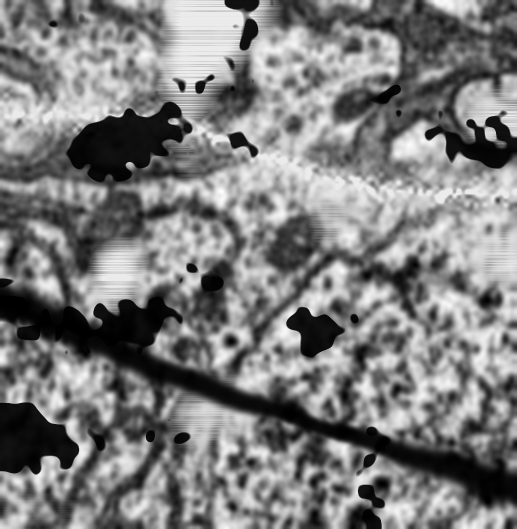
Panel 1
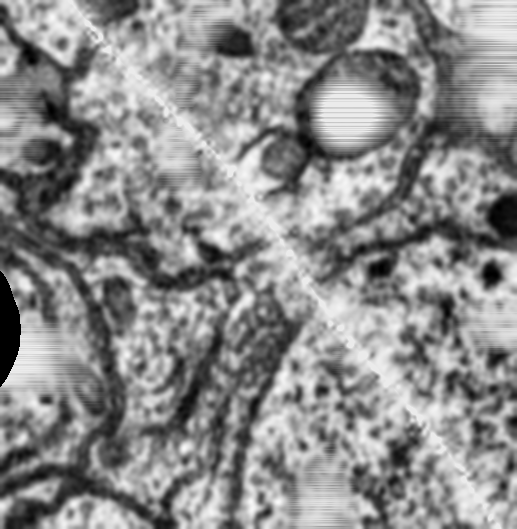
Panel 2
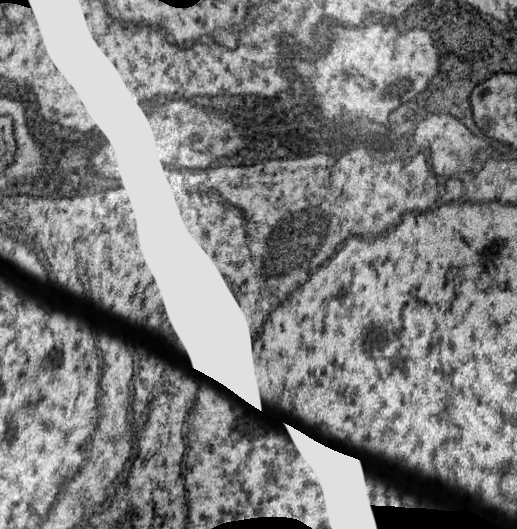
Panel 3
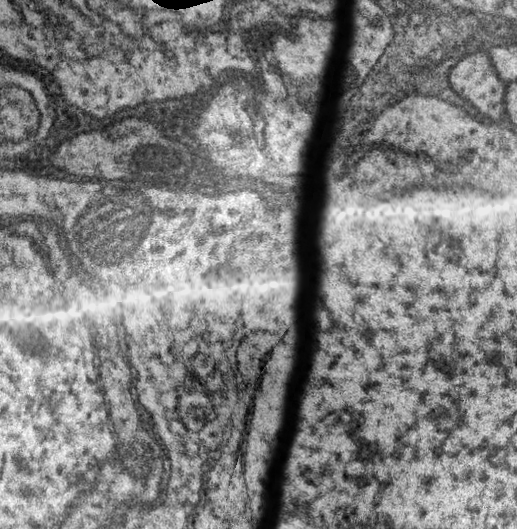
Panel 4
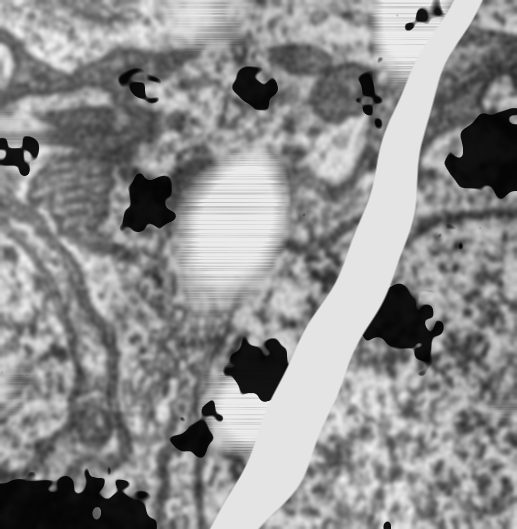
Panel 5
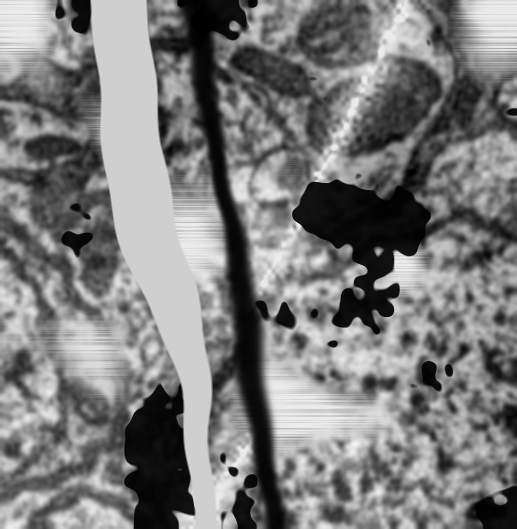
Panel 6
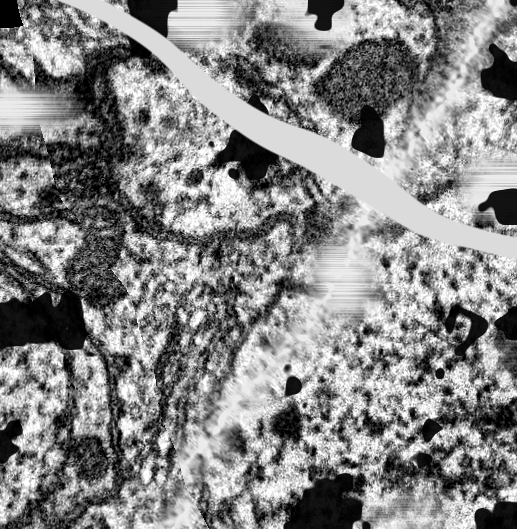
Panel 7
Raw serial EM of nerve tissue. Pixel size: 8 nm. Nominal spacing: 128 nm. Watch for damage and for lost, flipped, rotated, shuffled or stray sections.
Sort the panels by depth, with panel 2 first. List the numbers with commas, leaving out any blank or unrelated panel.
2, 6, 7, 5, 4, 1, 3

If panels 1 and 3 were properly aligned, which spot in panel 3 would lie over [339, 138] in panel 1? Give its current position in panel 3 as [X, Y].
[373, 130]

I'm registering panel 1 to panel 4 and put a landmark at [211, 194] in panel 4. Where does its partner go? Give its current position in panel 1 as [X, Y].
[206, 183]

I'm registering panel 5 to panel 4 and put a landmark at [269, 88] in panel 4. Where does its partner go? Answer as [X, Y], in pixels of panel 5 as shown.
[240, 54]

